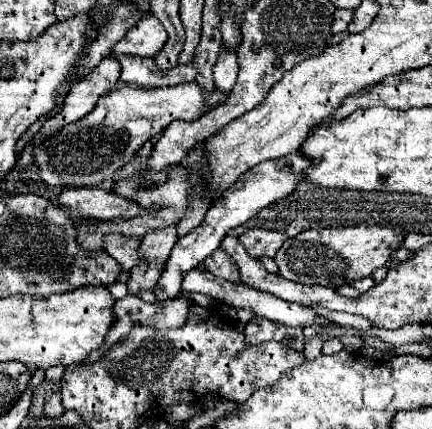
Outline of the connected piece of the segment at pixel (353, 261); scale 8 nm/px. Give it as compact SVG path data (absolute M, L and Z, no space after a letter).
M379 225L313 228L293 238L287 238L277 252L275 262L279 266L279 274L287 280L339 288L353 280L367 278L377 268L385 266L391 254L401 246L403 236L405 232L401 230L383 228Z

